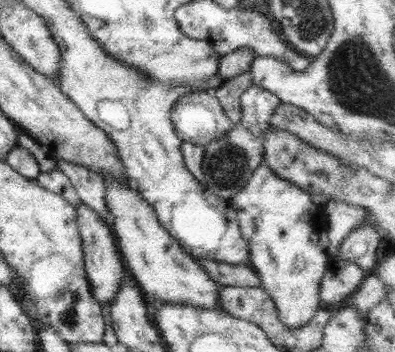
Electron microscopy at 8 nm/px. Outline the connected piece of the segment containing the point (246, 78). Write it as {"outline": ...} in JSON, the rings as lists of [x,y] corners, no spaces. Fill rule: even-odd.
{"outline":[[[248,71],[231,78],[231,80],[223,81],[219,88],[212,91],[216,100],[221,104],[225,115],[234,125],[241,122],[242,118],[240,96],[251,86],[253,86],[253,77]]]}

